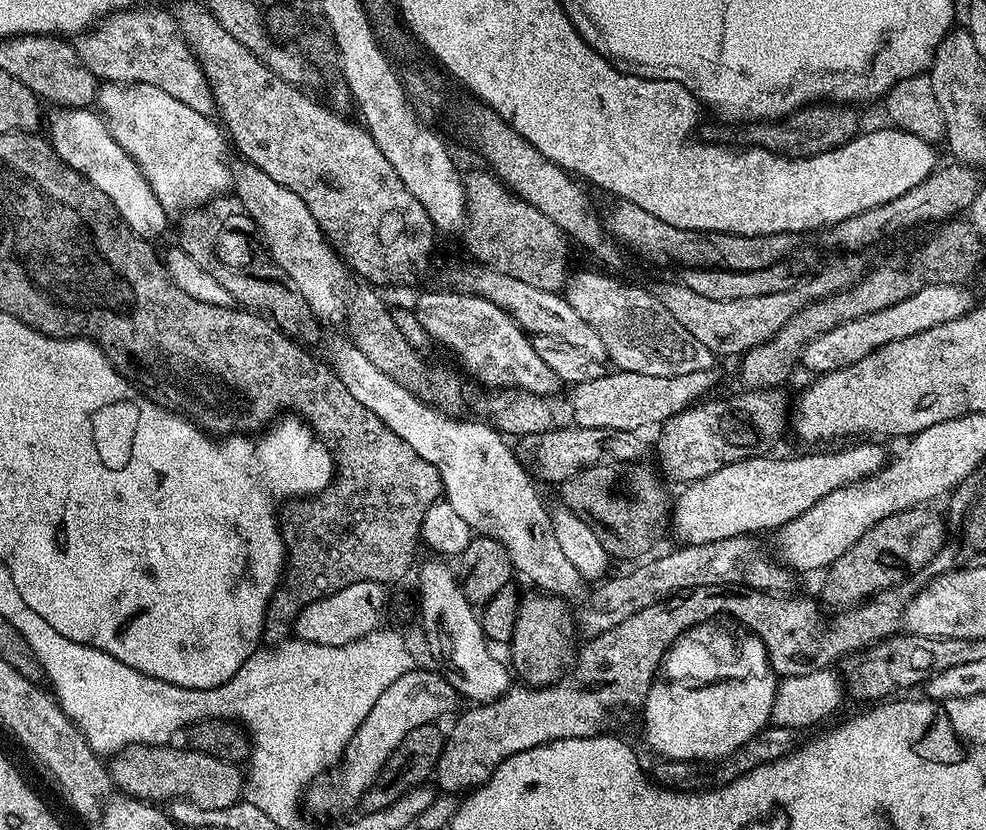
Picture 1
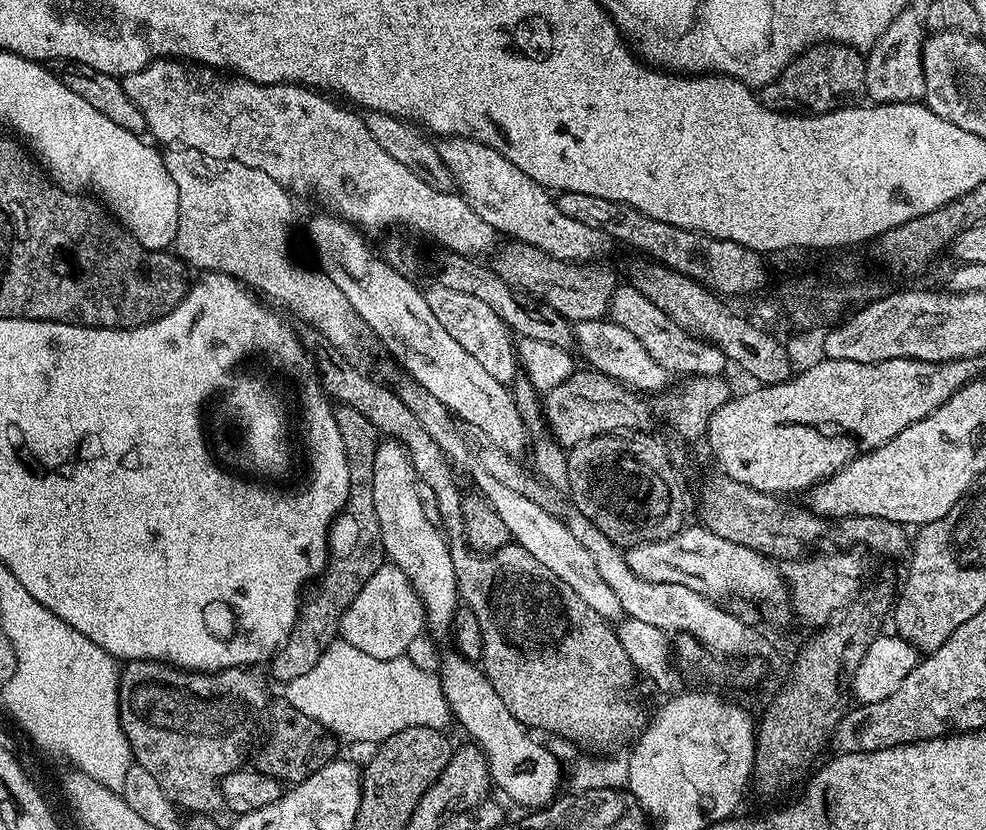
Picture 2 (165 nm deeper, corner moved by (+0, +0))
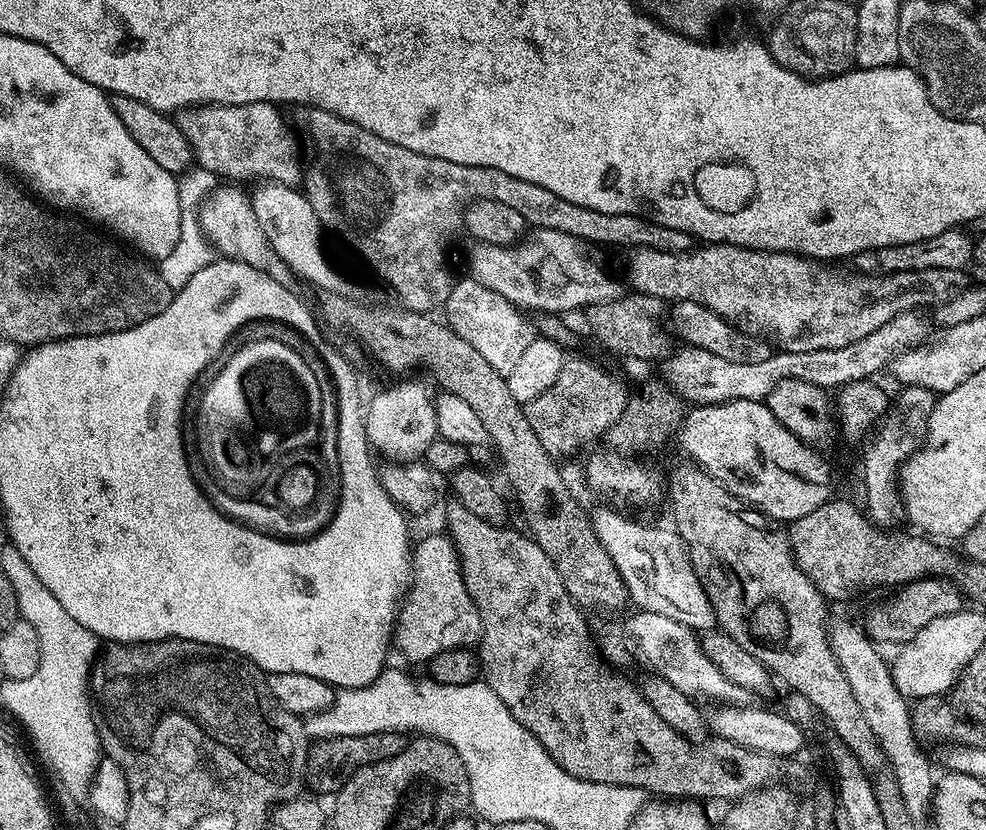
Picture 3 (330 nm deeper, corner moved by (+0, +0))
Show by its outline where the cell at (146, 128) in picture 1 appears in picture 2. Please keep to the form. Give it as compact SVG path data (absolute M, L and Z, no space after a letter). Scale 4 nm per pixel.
M173 147L163 153L166 170L178 186L178 230L176 231L175 255L184 261L189 269L200 268L201 273L221 272L235 276L254 290L278 300L289 308L305 325L314 327L347 360L359 361L360 347L364 344L366 332L360 321L360 315L350 306L346 294L330 282L330 278L315 267L303 268L296 264L288 247L292 244L292 200L293 197L270 174L254 170L237 160L215 160L204 156L193 148Z

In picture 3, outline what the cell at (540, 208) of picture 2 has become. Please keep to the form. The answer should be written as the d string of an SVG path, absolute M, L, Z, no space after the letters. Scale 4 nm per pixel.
M710 244L707 246L696 246L693 247L690 252L667 252L666 250L662 250L661 248L645 248L643 246L636 246L631 249L632 252L628 256L628 284L633 293L639 294L641 296L653 296L654 298L658 298L659 300L663 300L665 302L675 302L677 300L685 300L686 302L698 302L701 303L702 306L708 307L710 310L714 312L716 315L720 315L724 320L731 323L734 327L740 328L748 335L759 336L761 339L774 342L775 347L777 349L783 350L785 352L788 351L814 351L814 350L831 350L834 347L844 347L849 345L852 342L856 342L860 338L866 338L868 334L873 333L878 330L880 326L885 326L886 323L890 322L895 318L896 315L902 315L904 313L911 313L911 308L916 308L919 304L928 304L931 305L933 302L936 304L945 304L947 300L954 297L961 291L963 288L969 287L970 280L967 280L964 277L965 273L961 271L959 268L927 268L926 270L914 270L913 272L885 272L883 274L875 274L876 276L867 276L864 272L847 272L844 268L835 268L837 265L832 262L821 262L819 260L813 260L806 256L797 256L795 252L759 252L758 250L754 250L753 248L743 248L742 246L734 246L733 244Z

